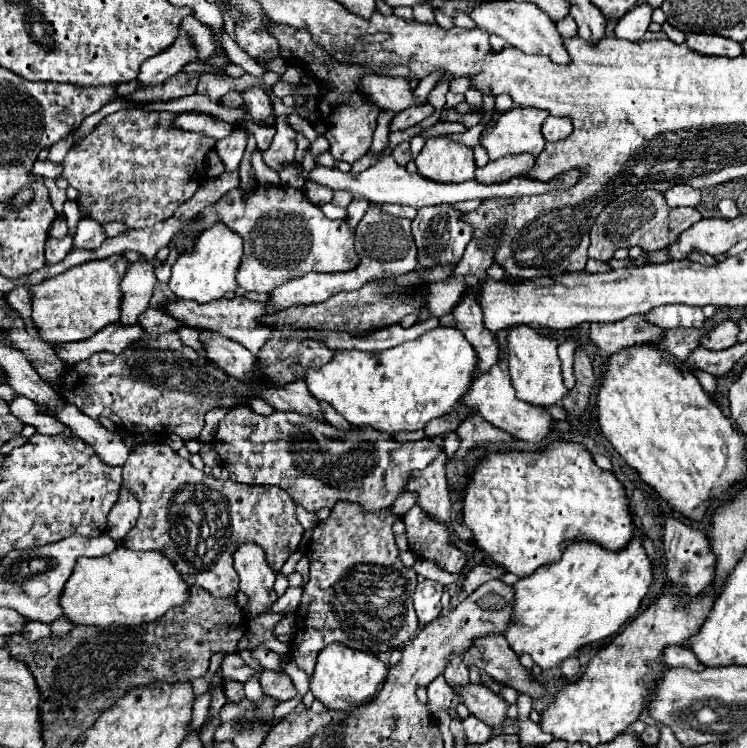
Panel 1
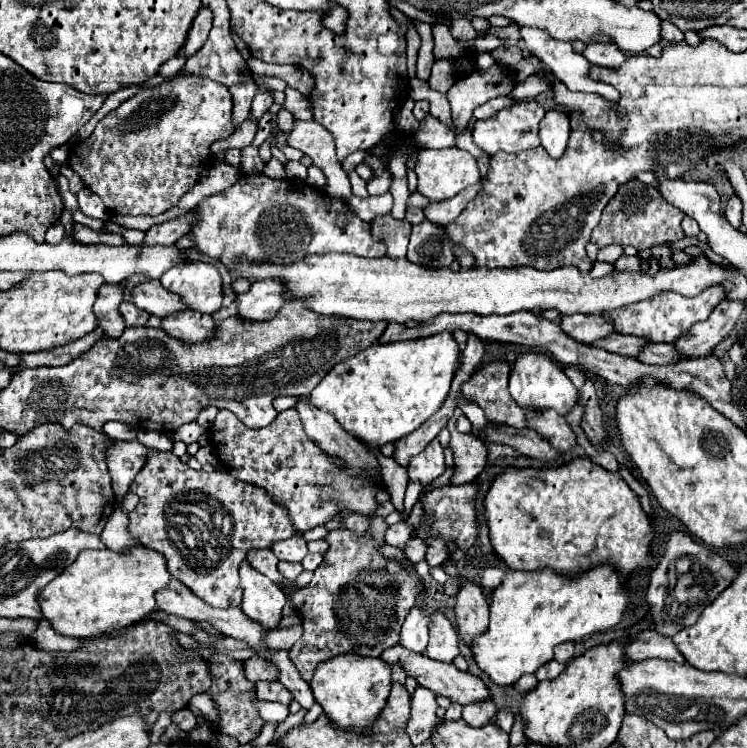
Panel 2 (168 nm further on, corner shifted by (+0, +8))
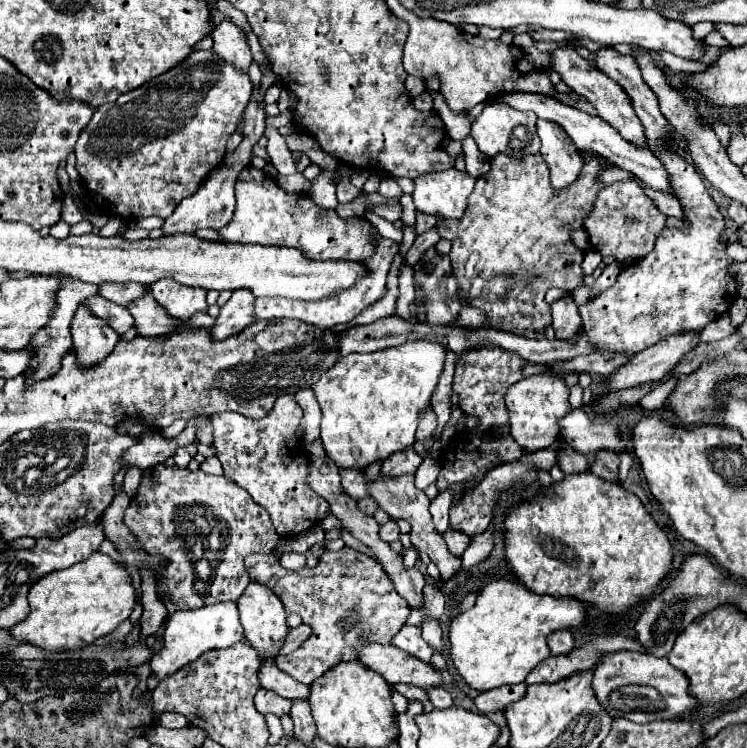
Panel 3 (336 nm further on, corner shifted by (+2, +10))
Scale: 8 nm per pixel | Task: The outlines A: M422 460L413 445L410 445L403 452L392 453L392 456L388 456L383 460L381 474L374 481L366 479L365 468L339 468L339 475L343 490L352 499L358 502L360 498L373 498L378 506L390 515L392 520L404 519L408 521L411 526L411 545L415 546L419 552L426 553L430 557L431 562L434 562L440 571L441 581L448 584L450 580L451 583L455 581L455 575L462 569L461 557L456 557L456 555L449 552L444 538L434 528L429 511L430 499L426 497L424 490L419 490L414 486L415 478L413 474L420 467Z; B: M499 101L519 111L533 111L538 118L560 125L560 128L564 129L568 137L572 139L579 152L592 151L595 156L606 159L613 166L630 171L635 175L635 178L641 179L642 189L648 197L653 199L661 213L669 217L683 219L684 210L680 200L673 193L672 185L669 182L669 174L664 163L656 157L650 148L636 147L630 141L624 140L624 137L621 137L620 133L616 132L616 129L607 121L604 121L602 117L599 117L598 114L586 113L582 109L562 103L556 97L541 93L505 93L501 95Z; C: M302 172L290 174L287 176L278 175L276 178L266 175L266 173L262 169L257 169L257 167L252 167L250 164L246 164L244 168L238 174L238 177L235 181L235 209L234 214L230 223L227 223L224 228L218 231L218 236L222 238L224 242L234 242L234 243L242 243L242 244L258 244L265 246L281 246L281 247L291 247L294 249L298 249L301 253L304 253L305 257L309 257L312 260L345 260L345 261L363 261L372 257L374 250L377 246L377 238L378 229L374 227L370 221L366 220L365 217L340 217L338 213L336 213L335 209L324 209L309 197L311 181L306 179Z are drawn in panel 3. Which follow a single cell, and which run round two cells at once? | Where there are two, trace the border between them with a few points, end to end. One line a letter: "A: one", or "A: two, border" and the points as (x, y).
A: two, border (380, 474), (391, 476), (412, 474)
B: two, border (641, 182), (643, 181), (654, 190), (668, 192), (674, 196)
C: two, border (276, 178), (276, 181), (285, 190), (308, 194)

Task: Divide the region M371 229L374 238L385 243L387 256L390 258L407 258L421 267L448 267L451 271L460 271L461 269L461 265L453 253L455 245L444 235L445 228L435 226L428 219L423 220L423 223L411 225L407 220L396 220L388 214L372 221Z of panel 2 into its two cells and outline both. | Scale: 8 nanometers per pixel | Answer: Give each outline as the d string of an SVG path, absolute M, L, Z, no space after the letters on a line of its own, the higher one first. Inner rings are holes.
M388 214L372 221L371 229L374 238L385 243L388 257L405 258L412 229L409 221L396 220Z
M428 219L412 225L405 258L421 267L448 267L451 271L460 271L461 265L453 253L455 245L444 233L445 228L435 226Z

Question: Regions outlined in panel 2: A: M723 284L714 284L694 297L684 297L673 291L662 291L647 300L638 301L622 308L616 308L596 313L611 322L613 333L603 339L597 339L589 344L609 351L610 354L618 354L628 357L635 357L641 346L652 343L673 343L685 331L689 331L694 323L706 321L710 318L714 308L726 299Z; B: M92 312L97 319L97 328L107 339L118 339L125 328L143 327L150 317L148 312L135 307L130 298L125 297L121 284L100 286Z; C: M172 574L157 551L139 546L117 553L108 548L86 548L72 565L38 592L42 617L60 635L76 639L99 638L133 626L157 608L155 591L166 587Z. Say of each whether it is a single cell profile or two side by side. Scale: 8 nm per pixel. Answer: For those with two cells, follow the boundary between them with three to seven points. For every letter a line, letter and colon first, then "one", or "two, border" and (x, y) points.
A: two, border (613, 332), (630, 334), (633, 337), (640, 337), (648, 342)
B: two, border (126, 297), (117, 307), (117, 312), (122, 317), (125, 327)
C: one

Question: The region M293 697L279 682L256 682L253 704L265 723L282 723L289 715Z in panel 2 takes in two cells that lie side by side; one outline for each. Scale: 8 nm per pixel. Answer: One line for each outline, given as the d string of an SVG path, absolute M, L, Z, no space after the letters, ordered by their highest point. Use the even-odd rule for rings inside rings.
M256 682L255 695L262 702L278 702L289 706L293 697L279 682Z
M253 696L253 704L265 723L282 723L289 715L289 706L283 706L282 703L278 702L262 702Z

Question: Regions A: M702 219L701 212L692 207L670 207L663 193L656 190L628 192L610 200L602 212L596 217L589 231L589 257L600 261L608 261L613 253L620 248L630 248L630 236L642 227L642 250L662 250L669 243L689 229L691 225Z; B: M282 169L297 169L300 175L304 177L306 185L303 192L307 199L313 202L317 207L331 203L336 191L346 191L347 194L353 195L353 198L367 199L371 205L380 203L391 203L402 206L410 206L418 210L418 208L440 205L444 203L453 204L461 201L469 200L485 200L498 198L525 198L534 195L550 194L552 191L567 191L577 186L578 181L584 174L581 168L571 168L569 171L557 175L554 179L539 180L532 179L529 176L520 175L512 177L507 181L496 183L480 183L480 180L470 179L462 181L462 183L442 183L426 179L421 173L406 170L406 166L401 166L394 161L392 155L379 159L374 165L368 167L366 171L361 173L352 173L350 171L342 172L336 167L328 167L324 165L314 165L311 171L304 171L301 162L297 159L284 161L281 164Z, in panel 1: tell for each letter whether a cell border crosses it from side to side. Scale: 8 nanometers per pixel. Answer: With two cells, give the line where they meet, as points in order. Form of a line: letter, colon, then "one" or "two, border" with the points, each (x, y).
A: one
B: two, border (306, 182), (326, 185), (335, 191)

